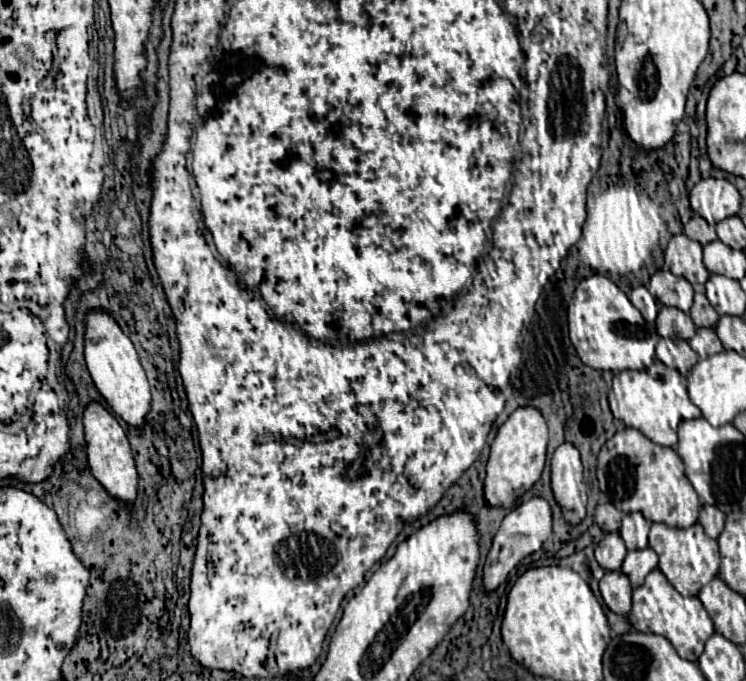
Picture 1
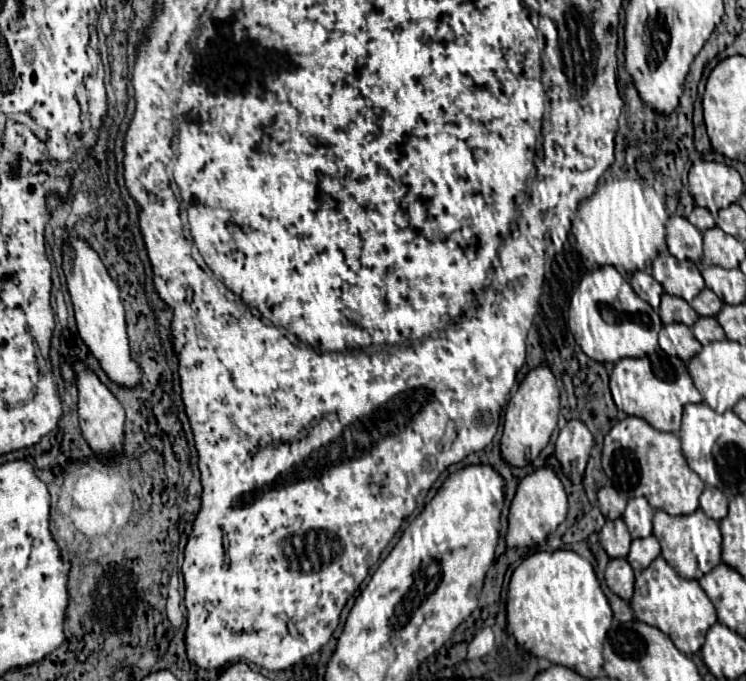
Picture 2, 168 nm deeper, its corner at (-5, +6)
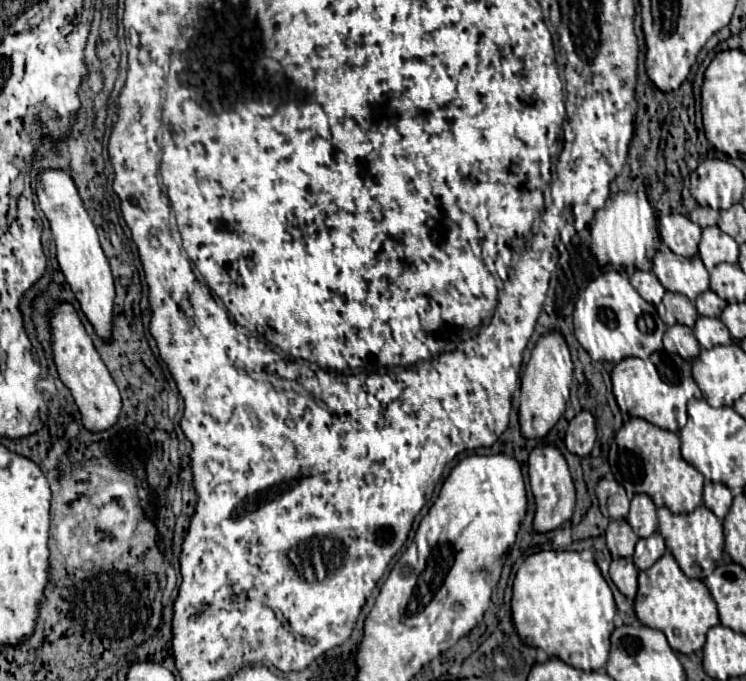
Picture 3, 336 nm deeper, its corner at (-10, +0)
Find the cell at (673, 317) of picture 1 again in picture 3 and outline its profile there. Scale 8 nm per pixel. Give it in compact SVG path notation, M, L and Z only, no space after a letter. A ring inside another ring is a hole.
M670 291L664 295L664 299L657 306L657 313L668 326L680 323L694 327L694 323L698 319L698 311L690 303L690 299L680 295L680 293L670 293Z

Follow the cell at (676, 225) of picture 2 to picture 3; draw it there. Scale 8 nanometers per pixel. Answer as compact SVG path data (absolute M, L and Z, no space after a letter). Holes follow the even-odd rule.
M680 213L666 215L666 217L660 219L658 231L660 231L662 241L676 255L682 255L682 257L698 255L698 245L700 245L702 229L696 223L692 223L688 217L684 217Z

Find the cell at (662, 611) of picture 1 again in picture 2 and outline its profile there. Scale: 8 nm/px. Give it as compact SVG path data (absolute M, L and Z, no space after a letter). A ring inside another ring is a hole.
M657 557L647 569L643 569L635 577L635 595L631 607L639 621L659 627L685 655L697 653L703 645L707 629L717 623L715 607L701 585L695 579L679 577L677 571L663 557Z

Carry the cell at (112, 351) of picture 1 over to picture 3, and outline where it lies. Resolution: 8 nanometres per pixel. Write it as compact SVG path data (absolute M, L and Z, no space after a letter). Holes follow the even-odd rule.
M50 169L38 177L36 193L38 193L40 209L44 211L46 219L50 221L54 243L58 247L56 259L60 263L60 269L62 269L72 293L76 295L86 319L92 323L96 335L104 341L110 341L112 333L114 333L114 297L116 297L114 279L112 279L108 259L100 247L96 227L82 205L78 189L66 171Z

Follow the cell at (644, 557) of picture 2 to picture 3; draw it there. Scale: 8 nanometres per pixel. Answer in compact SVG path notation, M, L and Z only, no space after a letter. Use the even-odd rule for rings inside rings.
M654 533L646 539L640 539L636 545L636 553L634 553L634 565L644 571L650 569L662 555L664 555L666 547L664 547L664 539L660 533Z

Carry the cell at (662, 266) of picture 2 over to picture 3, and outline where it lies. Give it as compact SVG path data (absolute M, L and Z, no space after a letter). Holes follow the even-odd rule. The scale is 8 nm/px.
M662 247L652 259L652 271L666 291L682 293L694 301L700 293L708 291L708 271L700 257L680 257L668 247Z

